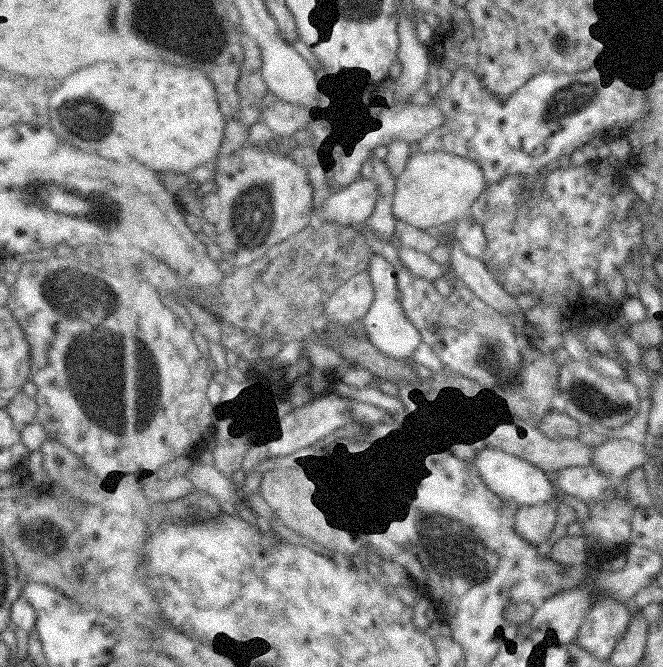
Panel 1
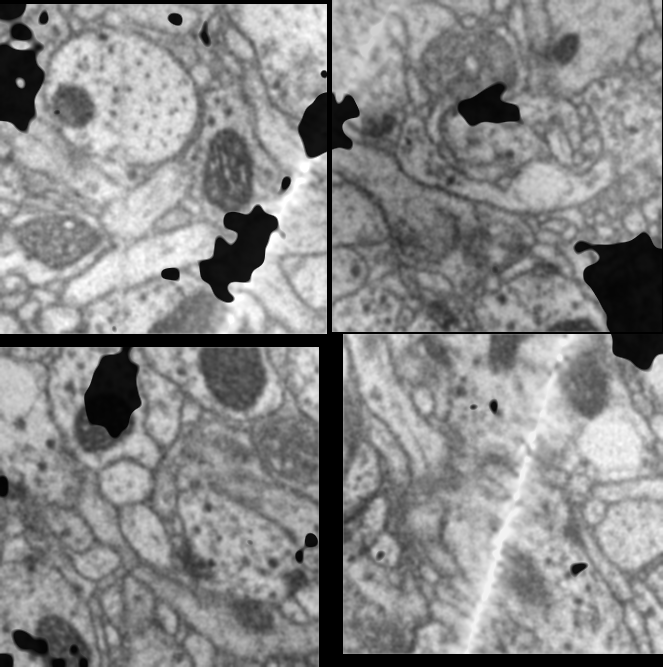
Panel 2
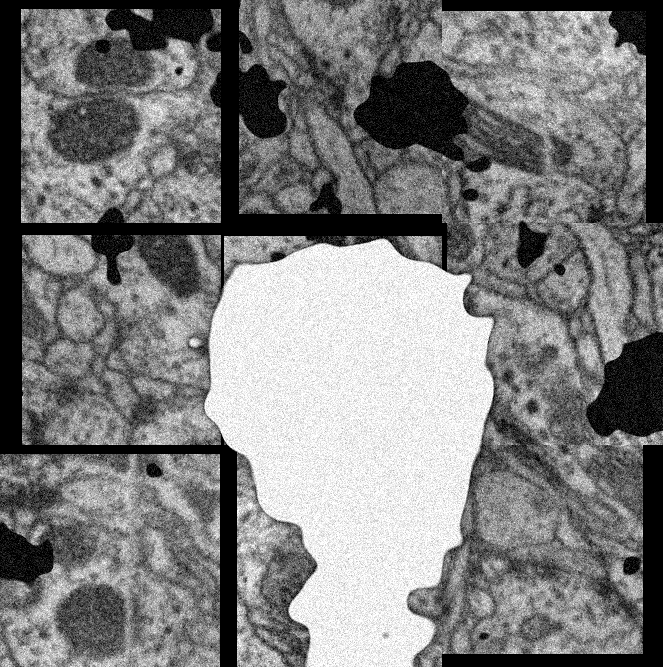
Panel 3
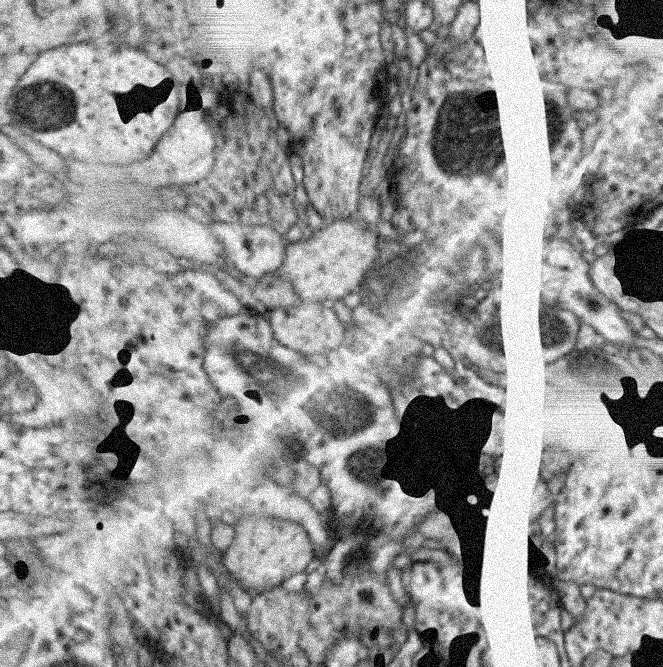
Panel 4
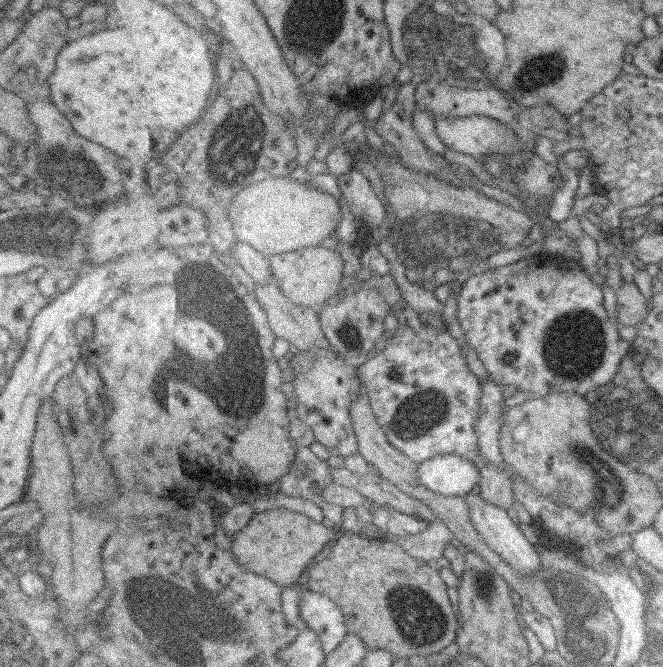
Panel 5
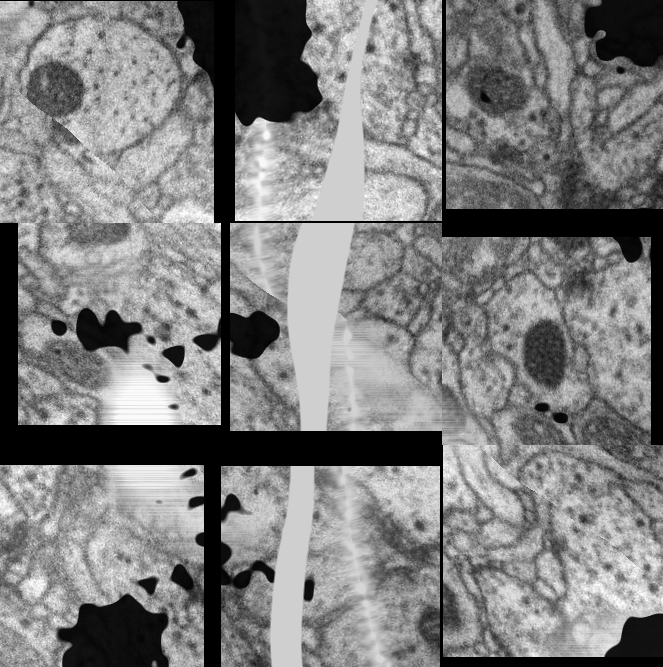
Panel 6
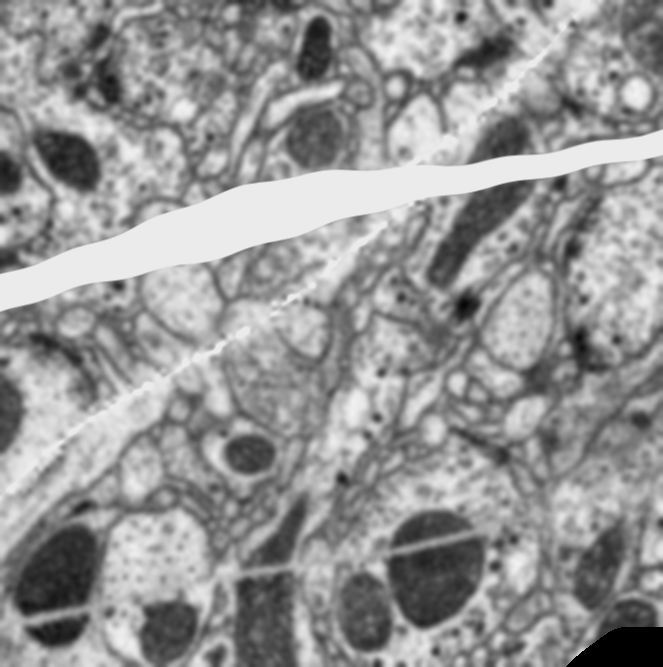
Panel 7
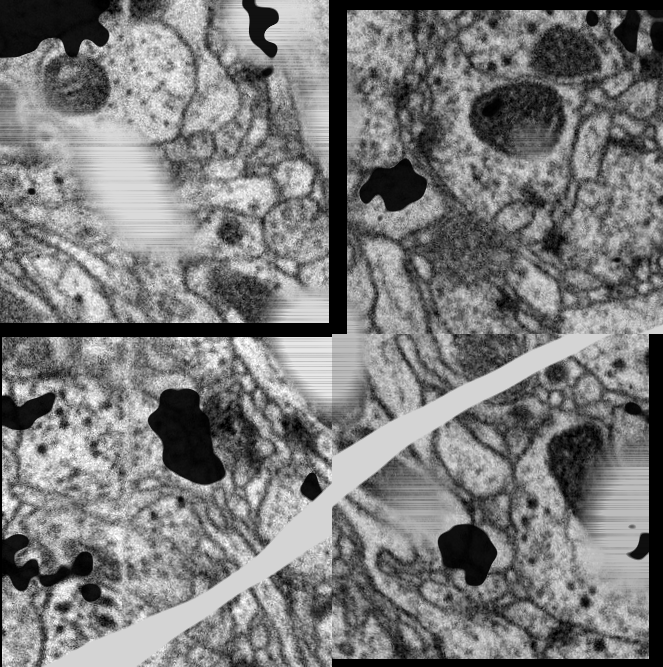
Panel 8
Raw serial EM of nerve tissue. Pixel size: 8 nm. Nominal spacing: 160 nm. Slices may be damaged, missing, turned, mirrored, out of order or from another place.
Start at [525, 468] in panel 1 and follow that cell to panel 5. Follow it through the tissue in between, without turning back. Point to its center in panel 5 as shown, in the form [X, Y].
[453, 475]

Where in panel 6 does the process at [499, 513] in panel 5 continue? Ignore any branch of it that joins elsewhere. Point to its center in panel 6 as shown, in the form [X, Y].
[503, 501]

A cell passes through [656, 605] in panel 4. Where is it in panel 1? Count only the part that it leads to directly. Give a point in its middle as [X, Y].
[608, 623]

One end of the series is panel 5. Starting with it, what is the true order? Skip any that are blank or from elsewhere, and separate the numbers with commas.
5, 2, 6, 4, 8, 3, 7, 1

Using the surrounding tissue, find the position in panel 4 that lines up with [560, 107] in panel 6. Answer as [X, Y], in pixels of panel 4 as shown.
[572, 153]

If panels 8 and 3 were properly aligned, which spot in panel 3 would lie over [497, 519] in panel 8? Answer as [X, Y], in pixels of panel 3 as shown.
[74, 297]

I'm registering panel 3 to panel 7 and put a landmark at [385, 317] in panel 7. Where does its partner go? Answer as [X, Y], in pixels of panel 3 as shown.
[574, 374]

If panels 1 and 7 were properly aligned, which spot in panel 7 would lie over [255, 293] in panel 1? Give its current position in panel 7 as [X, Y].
[309, 428]

